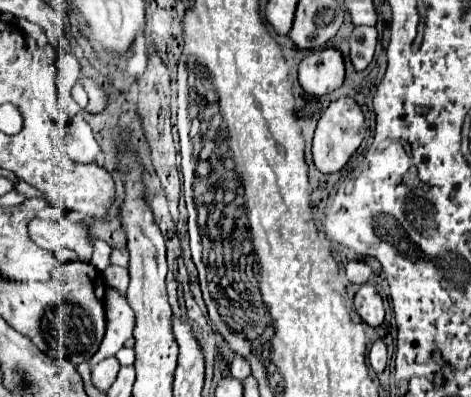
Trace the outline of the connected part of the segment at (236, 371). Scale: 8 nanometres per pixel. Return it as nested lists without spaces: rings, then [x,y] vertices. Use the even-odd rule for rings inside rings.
[[[234,357],[232,365],[230,365],[230,371],[234,377],[238,377],[240,381],[244,381],[248,375],[250,375],[250,363],[244,359],[244,357]]]

